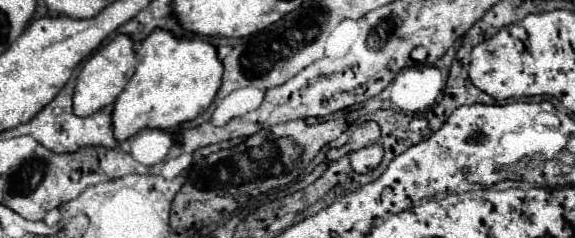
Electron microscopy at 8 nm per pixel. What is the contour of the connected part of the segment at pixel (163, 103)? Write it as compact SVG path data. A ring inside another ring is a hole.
M158 28L142 42L136 60L136 72L118 96L112 112L118 142L128 140L142 128L170 130L194 120L212 104L222 84L224 66L218 60L216 46L208 40L188 40Z

